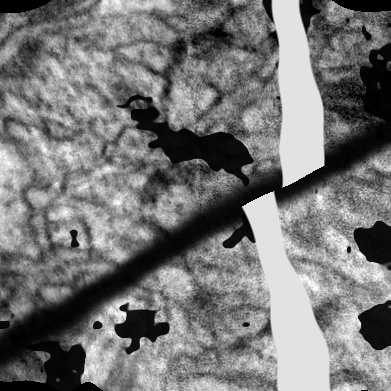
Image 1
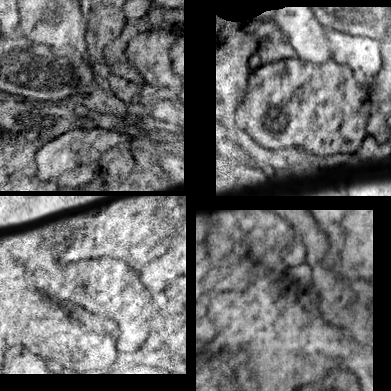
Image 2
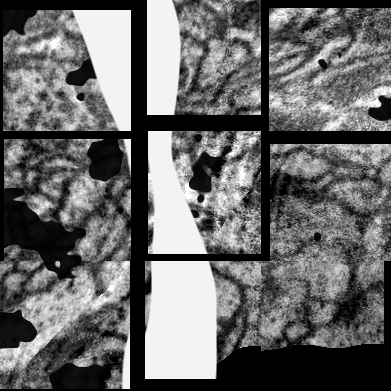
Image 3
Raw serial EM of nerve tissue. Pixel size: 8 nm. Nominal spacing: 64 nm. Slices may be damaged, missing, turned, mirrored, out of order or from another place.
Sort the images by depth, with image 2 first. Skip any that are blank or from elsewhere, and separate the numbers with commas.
2, 3, 1

